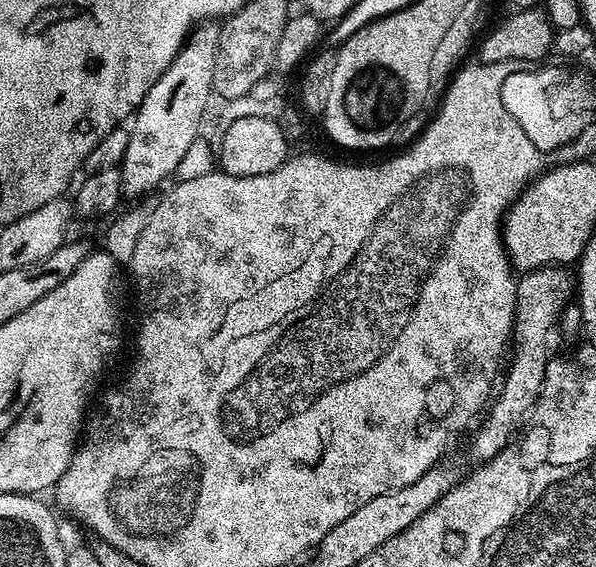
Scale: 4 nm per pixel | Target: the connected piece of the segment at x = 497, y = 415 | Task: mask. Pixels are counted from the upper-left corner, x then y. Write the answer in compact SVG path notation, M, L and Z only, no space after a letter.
M564 266L535 268L532 272L523 273L516 281L516 313L512 319L510 337L512 365L508 373L507 368L503 373L502 383L483 417L484 425L472 440L472 452L477 456L477 461L483 462L497 456L507 444L512 443L540 396L550 359L548 331L557 327L561 312L568 307L578 288L577 277L573 273L571 276L568 271Z

